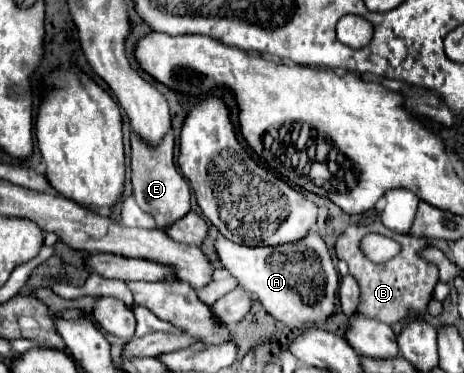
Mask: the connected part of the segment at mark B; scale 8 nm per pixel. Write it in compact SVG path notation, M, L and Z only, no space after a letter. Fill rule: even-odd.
M349 226L337 238L335 254L337 254L339 260L347 262L349 274L357 280L357 284L361 288L361 294L363 294L363 304L359 304L361 314L365 314L371 320L379 320L379 322L391 326L395 322L401 322L401 320L413 316L413 314L425 314L427 312L427 304L433 298L433 290L435 290L435 284L437 284L439 276L437 276L433 264L427 264L425 260L419 260L417 252L423 246L427 246L427 240L411 238L409 234L391 232L383 226ZM371 232L391 236L395 242L401 244L401 252L385 264L373 264L361 250L363 236L367 236Z

